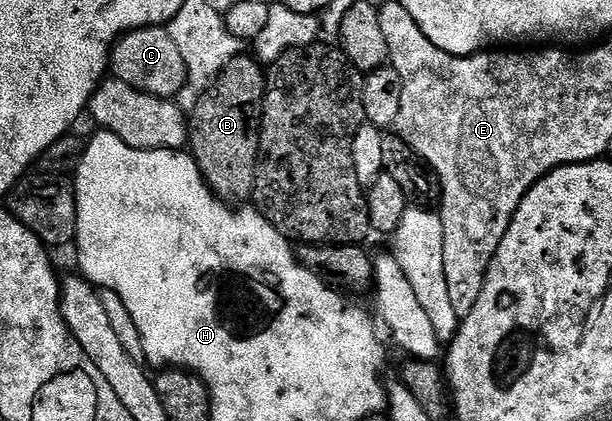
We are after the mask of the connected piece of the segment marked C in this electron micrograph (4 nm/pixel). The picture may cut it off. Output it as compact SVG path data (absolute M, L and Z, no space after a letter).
M165 27L137 28L119 36L110 51L110 67L113 79L128 82L136 90L149 96L174 98L186 84L186 66L180 50Z

